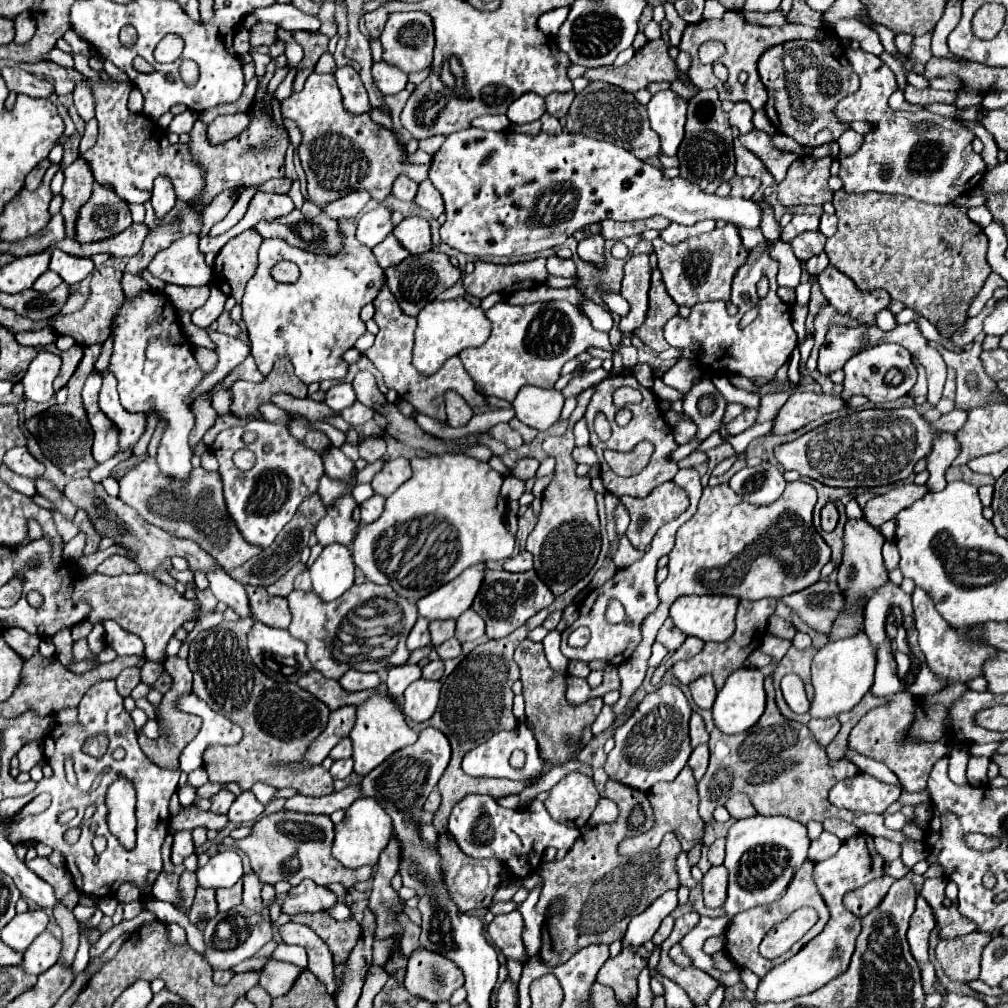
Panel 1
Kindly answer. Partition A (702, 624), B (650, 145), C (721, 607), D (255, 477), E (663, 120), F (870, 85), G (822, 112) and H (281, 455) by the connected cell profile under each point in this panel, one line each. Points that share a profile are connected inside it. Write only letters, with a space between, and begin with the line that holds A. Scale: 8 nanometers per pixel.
A C
B
D H
E
F
G

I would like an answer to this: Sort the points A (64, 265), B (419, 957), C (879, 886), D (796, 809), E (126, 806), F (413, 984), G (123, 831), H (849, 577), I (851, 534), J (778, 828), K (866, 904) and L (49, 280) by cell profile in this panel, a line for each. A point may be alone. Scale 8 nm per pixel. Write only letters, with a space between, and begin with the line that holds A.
A
B F
C K
D
E G
H I
J
L

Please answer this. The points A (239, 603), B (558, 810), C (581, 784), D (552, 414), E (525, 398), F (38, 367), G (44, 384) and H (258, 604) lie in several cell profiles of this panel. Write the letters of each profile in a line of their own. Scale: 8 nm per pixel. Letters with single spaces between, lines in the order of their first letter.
A
B C
D E
F G
H

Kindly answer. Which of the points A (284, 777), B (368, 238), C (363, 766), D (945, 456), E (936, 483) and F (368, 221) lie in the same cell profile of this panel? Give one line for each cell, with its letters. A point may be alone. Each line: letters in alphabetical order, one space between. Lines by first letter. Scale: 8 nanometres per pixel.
A
B F
C
D E

